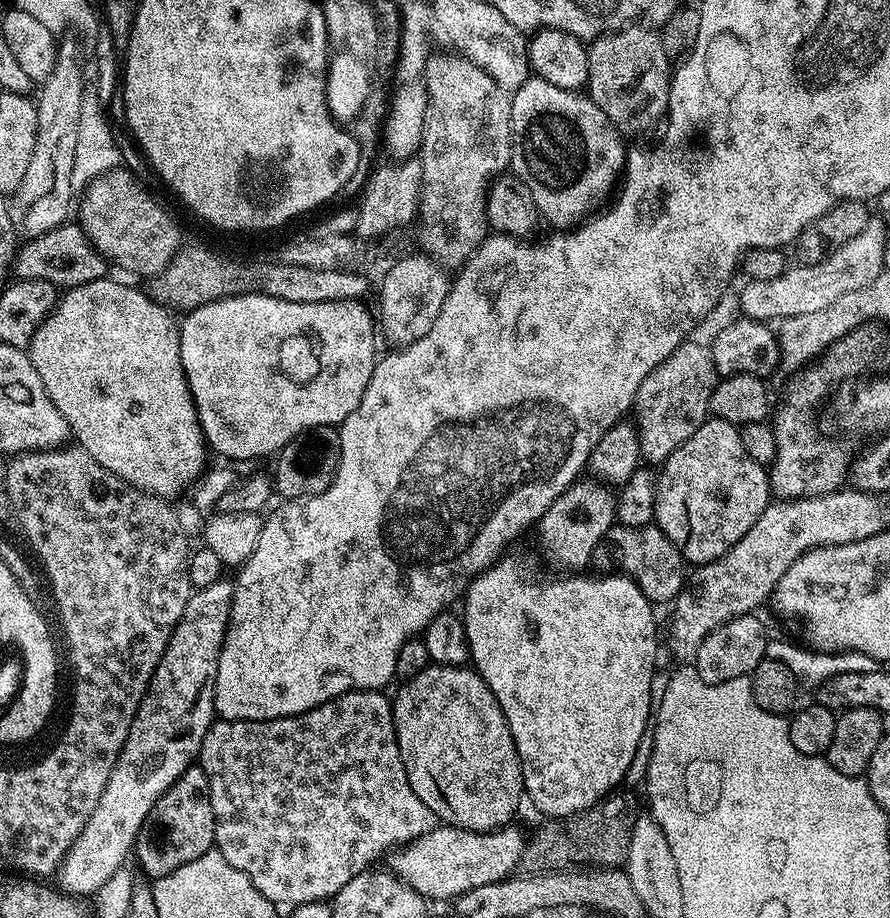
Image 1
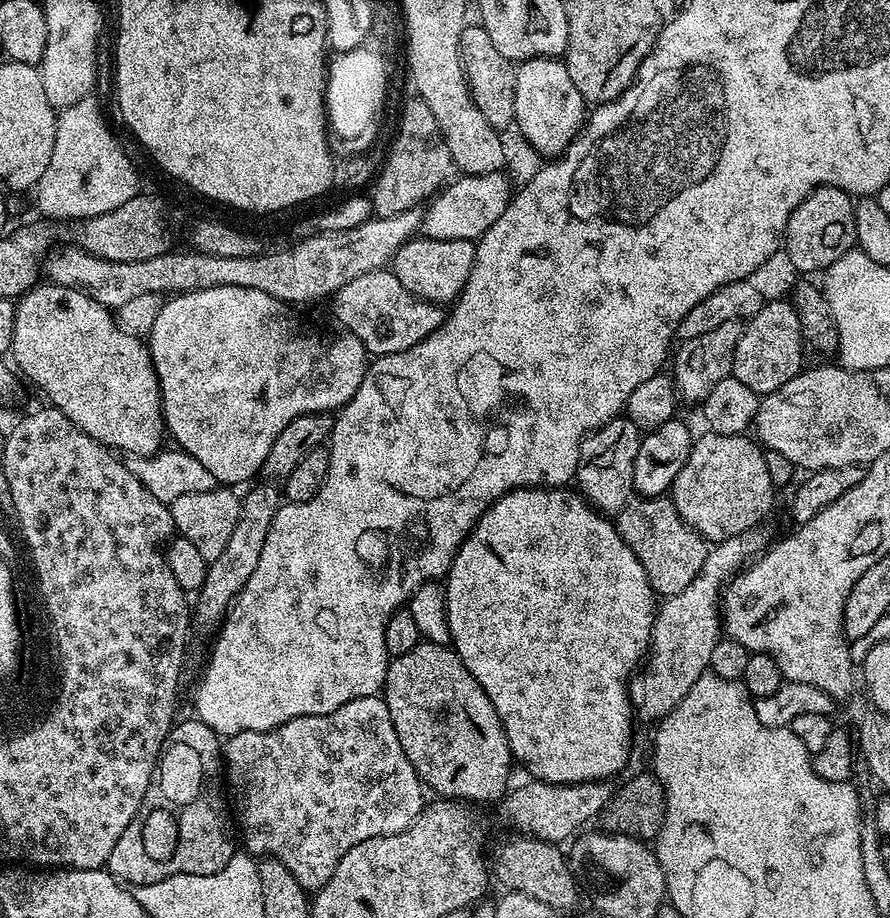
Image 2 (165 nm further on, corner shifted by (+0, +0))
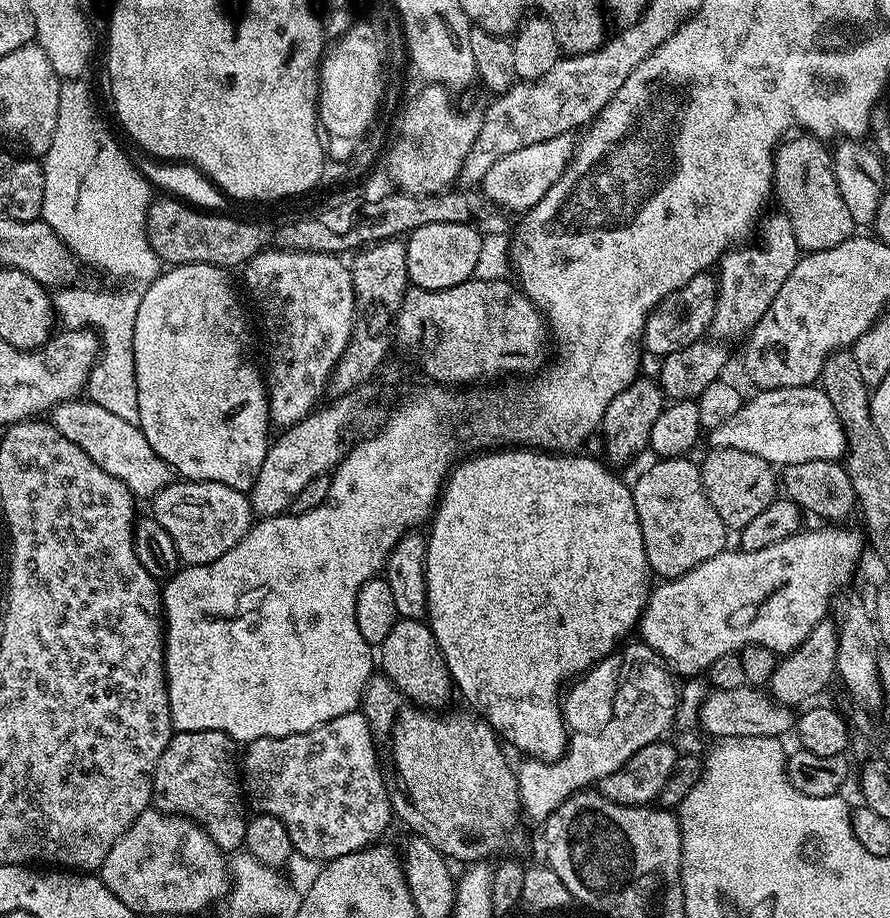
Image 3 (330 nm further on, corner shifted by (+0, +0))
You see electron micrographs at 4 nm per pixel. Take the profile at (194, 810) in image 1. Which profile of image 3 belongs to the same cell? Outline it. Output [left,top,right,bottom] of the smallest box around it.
[152,732,250,854]

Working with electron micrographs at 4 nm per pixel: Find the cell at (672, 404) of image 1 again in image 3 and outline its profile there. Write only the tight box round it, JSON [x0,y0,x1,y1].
[711,210,802,342]

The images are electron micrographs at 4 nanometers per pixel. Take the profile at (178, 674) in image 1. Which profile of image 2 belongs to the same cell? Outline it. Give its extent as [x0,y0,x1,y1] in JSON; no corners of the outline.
[194,482,282,625]

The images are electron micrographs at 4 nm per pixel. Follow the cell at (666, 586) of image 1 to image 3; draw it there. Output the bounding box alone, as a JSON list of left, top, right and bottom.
[631,458,730,580]

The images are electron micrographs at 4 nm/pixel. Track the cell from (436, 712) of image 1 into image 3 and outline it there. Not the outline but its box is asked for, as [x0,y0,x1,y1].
[378,619,454,710]

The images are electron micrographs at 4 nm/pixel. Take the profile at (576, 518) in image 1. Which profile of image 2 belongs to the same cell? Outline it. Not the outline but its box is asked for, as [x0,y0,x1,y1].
[575,418,642,514]

